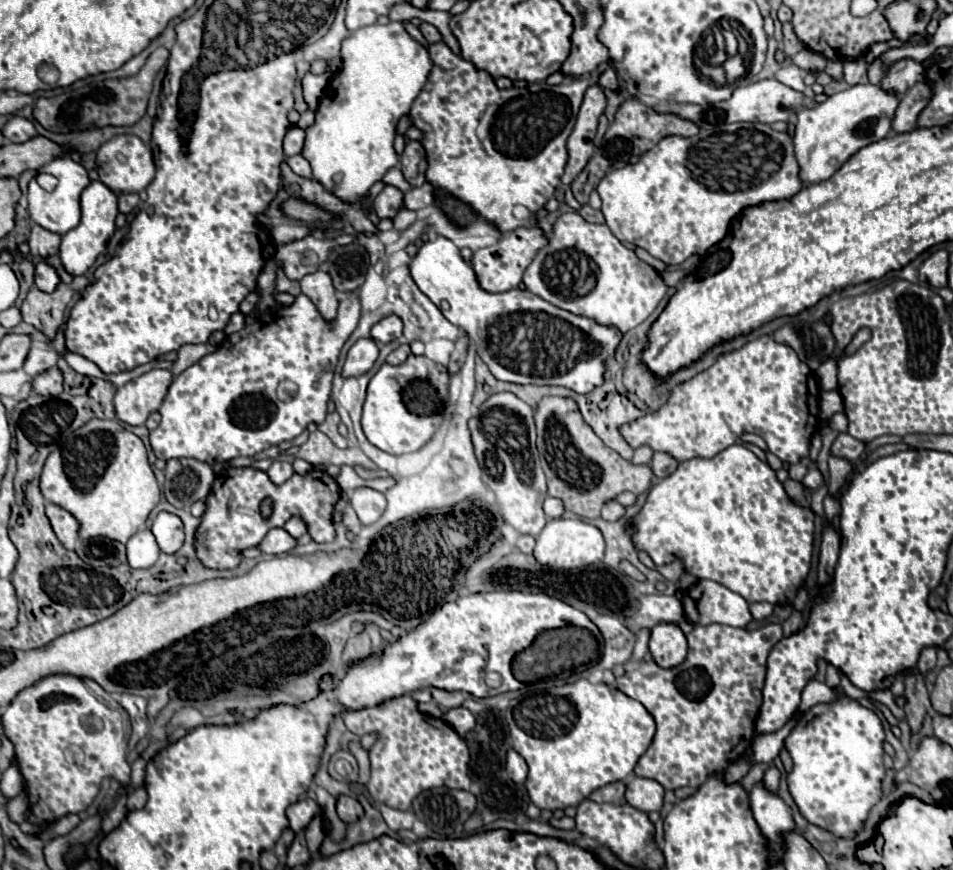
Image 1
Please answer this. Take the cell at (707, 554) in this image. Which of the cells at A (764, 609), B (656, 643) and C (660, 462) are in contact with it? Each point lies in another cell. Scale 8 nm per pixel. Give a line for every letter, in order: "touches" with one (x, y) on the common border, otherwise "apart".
A: touches (764, 601)
B: apart
C: touches (670, 474)

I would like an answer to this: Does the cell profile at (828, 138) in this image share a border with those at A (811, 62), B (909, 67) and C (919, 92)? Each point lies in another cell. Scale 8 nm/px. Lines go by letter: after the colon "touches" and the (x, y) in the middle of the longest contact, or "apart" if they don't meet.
A: apart
B: touches (889, 90)
C: touches (894, 115)

